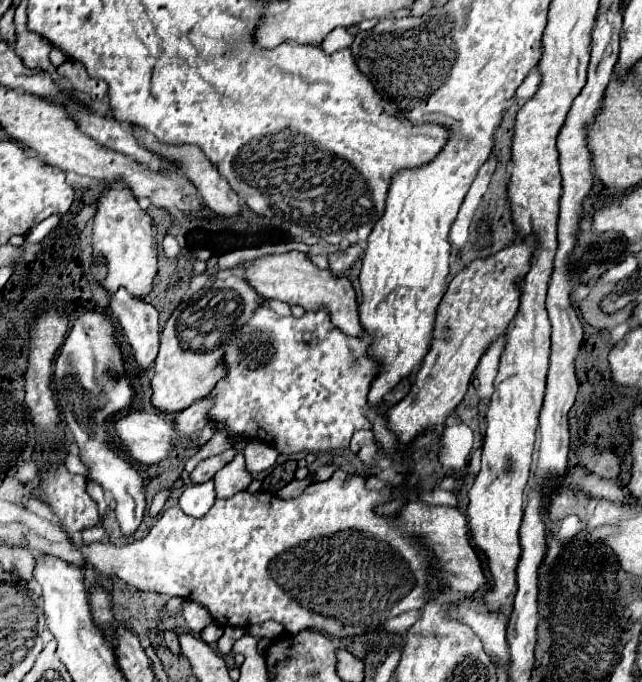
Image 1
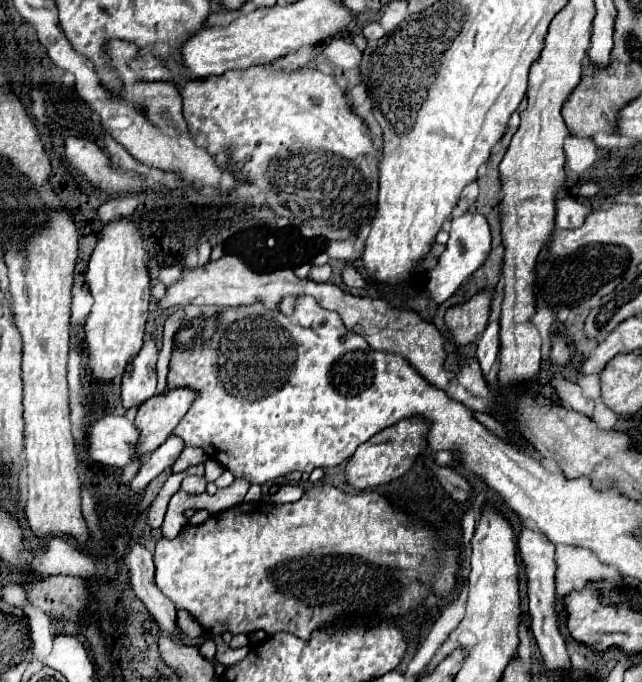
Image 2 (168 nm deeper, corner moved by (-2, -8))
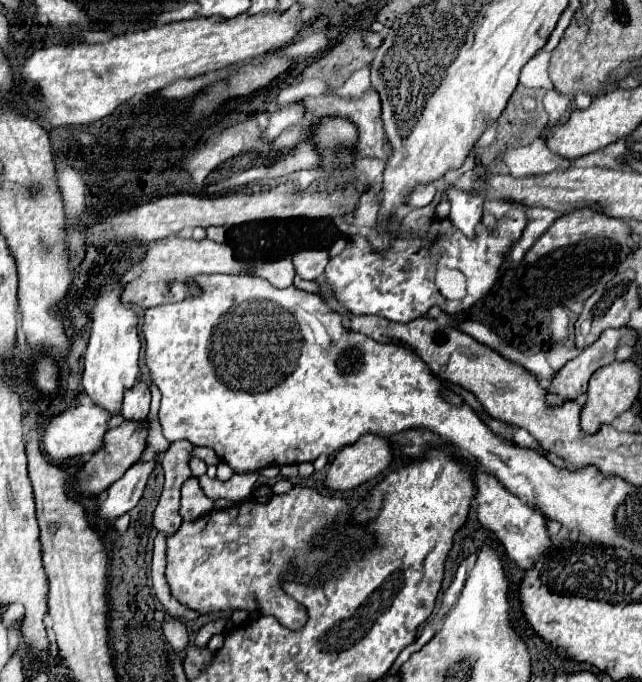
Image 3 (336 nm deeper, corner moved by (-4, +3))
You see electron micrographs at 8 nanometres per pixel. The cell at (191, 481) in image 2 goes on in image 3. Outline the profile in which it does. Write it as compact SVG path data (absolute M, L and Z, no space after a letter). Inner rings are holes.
M190 478L182 486L182 502L180 502L180 516L182 520L196 520L212 510L212 500L202 492L196 478Z

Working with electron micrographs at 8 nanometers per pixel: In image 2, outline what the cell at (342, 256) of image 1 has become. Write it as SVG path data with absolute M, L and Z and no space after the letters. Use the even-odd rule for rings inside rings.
M322 265L322 267L312 267L312 273L310 273L310 279L318 281L318 283L324 283L328 281L332 275L332 267L330 265Z

